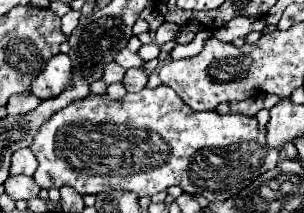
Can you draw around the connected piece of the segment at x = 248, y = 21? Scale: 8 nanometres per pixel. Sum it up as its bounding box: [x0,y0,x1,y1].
[214,16,268,43]

